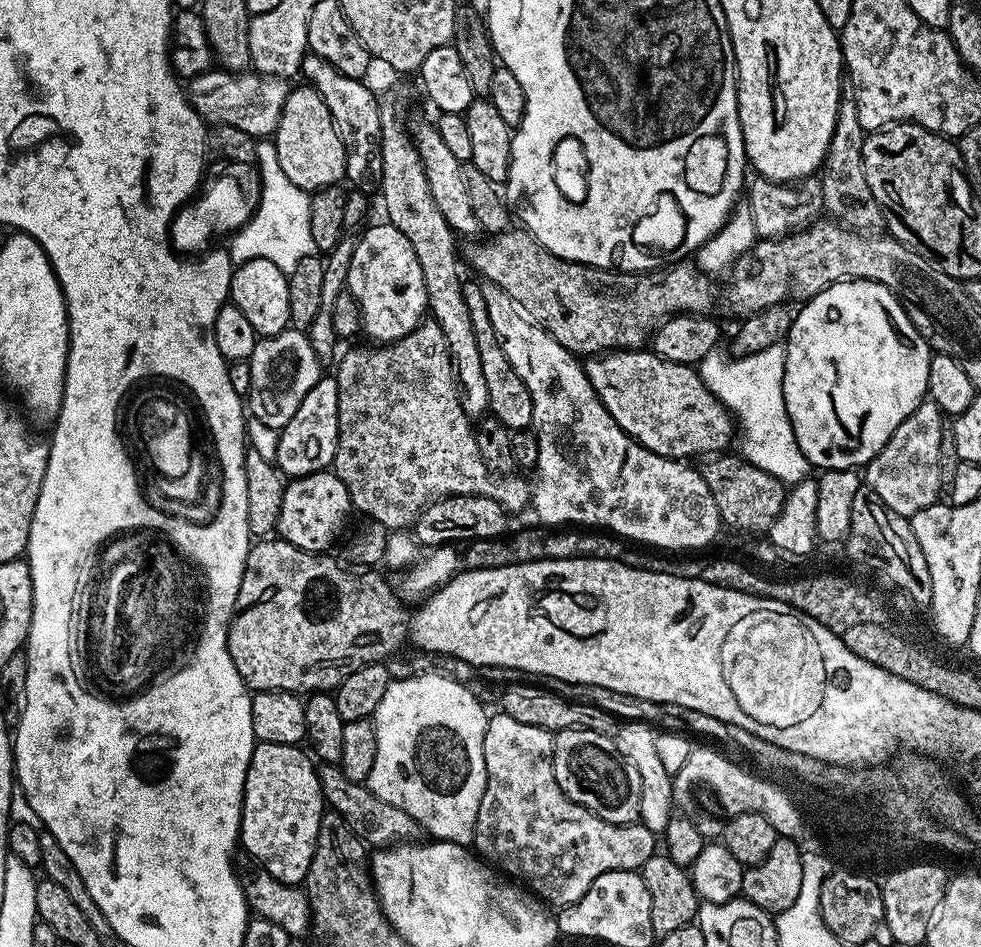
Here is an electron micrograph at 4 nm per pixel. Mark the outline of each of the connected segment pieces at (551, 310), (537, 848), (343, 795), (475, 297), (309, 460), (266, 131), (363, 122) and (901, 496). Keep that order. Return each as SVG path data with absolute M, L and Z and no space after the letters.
M509 230L506 232L495 233L491 237L489 244L476 244L480 242L472 242L468 248L468 260L466 256L466 264L472 268L477 268L484 275L483 279L489 284L497 284L502 286L502 290L506 290L506 294L510 294L510 298L514 298L514 302L519 306L531 319L535 320L541 328L545 328L562 346L566 346L566 350L575 354L580 358L591 358L597 354L607 354L613 350L640 350L651 341L652 333L659 328L660 323L667 317L677 314L708 314L712 308L712 284L707 275L703 271L694 269L688 265L688 262L677 262L669 264L654 272L613 272L610 268L591 268L589 264L573 264L571 260L563 260L554 254L550 254L550 250L546 250L539 242L532 237L531 232L527 230Z
M497 711L489 715L484 735L486 786L478 806L474 848L489 865L495 866L501 873L509 872L504 874L531 889L545 905L567 906L581 900L586 890L590 890L594 878L602 878L602 874L607 872L635 872L640 869L646 858L657 855L658 836L639 822L606 822L571 800L562 786L558 786L558 778L554 778L553 739L553 733L547 732L545 728L526 726L526 722L517 722L504 712Z
M321 763L318 771L325 805L331 811L342 814L342 818L346 818L346 826L350 826L350 830L354 830L354 834L365 845L379 850L397 842L415 841L419 837L416 835L421 835L422 829L417 820L410 818L406 810L398 810L398 806L382 802L382 798L378 798L368 789L367 783L350 782L350 778L346 778L346 774L342 774L342 770L334 764Z
M465 283L464 297L466 307L470 310L470 322L474 326L474 334L478 338L478 354L482 358L482 374L486 374L486 390L488 391L488 412L513 430L531 425L534 406L530 398L530 390L526 390L526 382L518 378L518 374L510 366L498 338L494 334L494 326L490 326L490 313L486 311L486 302L482 299L480 284Z
M321 378L314 390L310 390L310 394L302 398L302 406L298 406L294 418L290 418L290 422L279 429L279 434L274 463L285 477L309 476L325 471L336 456L338 438L338 386L335 379Z
M213 70L187 81L186 91L188 101L194 105L205 125L237 127L252 137L268 138L275 133L290 91L289 85L284 84L287 83L281 77L262 76L252 70L237 73Z
M311 54L305 55L302 66L299 70L301 77L305 76L307 83L311 87L318 90L318 94L322 94L322 98L326 102L326 106L332 115L332 121L336 123L336 129L340 132L340 140L344 143L344 153L346 154L346 173L347 183L352 183L351 187L357 192L375 193L382 182L382 154L380 153L380 106L381 101L376 100L376 96L367 88L364 80L355 80L354 78L346 78L346 74L342 74L338 70L334 70L334 66L330 66L330 62L326 62L326 58L318 58Z
M925 400L898 426L875 458L865 465L865 485L899 516L910 518L918 510L937 503L941 497L939 456L943 427L944 415L940 407Z

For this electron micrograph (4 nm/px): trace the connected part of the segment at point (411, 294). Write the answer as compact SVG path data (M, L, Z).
M387 222L370 224L359 233L361 236L358 236L356 240L354 258L350 258L346 288L355 298L357 306L360 307L360 313L364 319L363 335L365 337L368 335L372 339L369 341L377 345L393 344L395 340L400 340L406 334L413 332L425 319L428 312L426 282L422 282L422 266L418 266L418 254L414 254L414 246L410 246L410 238L406 238L402 230L398 230Z

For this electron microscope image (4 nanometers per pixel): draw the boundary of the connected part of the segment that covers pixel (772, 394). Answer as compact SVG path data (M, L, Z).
M775 344L770 346L770 350L762 350L758 354L750 354L749 356L737 355L735 359L731 360L730 357L723 356L720 350L713 350L705 360L700 361L698 371L704 384L732 413L735 423L738 425L738 444L740 440L741 448L739 451L742 453L743 459L747 460L749 464L766 470L766 474L778 478L786 486L795 486L800 480L809 479L810 465L794 438L794 430L790 418L786 414L786 402L782 394L782 382L784 381L783 347Z

